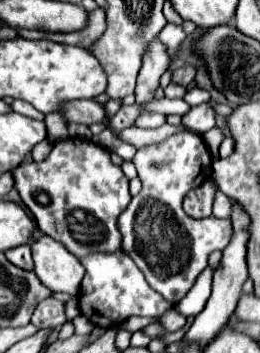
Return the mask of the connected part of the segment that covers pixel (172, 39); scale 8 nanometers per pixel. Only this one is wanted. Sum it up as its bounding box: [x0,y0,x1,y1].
[159,24,185,62]

